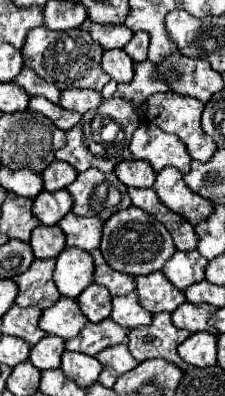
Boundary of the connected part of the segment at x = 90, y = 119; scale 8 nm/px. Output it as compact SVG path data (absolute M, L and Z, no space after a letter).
M151 61L135 63L135 77L129 83L119 83L115 95L111 99L105 99L101 103L101 107L85 113L83 119L65 133L67 145L63 149L59 149L55 157L59 161L73 165L77 171L87 171L91 167L95 167L99 171L113 171L119 161L131 159L133 155L129 153L129 143L131 143L133 131L141 123L137 109L145 103L149 95L167 92L167 85L163 81L151 79L153 71L155 71L155 63L151 63Z

